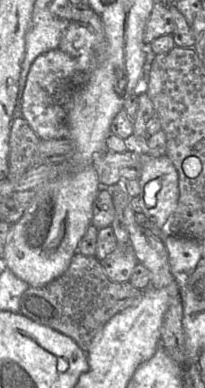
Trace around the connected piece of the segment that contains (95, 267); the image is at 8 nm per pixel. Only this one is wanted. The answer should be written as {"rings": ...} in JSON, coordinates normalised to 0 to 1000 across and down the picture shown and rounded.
{"rings":[[[371,652],[327,696],[254,727],[195,737],[146,737],[98,768],[98,807],[205,838],[239,840],[351,871],[390,897],[424,907],[463,863],[571,807],[673,784],[702,760],[702,747],[659,742],[624,724],[571,729],[517,709],[493,678],[463,662]]]}

